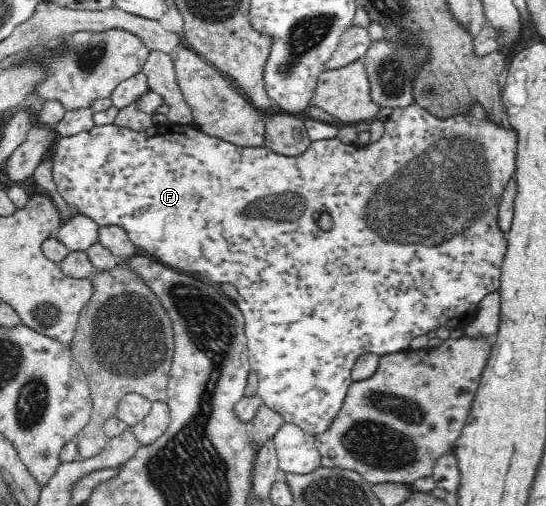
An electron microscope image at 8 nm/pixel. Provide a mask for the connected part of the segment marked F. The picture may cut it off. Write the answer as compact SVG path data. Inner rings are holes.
M475 102L470 110L466 114L457 114L449 116L445 119L439 119L435 115L431 115L431 112L427 112L425 108L421 107L417 103L410 103L407 107L394 108L388 120L384 121L384 132L380 140L365 145L345 144L339 140L339 138L322 139L319 141L312 141L309 147L301 154L296 156L285 156L277 154L268 148L267 146L261 147L241 147L234 143L219 139L218 137L211 137L201 130L192 127L191 125L179 125L179 124L165 124L162 126L155 126L148 133L145 131L133 131L126 127L119 127L115 124L108 125L96 125L89 131L83 131L77 135L71 137L58 137L53 155L53 177L54 183L57 187L57 192L61 195L62 200L75 210L77 213L81 213L90 219L93 219L99 226L117 225L123 228L131 242L143 251L144 254L149 255L158 263L165 264L174 270L179 272L189 273L195 277L199 277L208 283L212 283L218 286L222 283L232 283L237 288L239 296L235 303L239 305L238 309L243 313L244 332L248 339L248 360L251 366L251 370L255 372L258 379L258 390L257 395L261 398L263 404L271 408L273 411L281 414L283 419L287 423L294 423L303 431L311 435L320 434L324 432L330 425L331 420L335 419L335 416L339 413L341 406L343 405L347 390L352 382L352 367L353 364L358 360L359 356L364 353L377 354L379 357L385 354L395 353L401 350L409 349L409 342L419 335L425 335L429 331L436 331L441 326L446 326L448 329L453 331L455 334L464 326L464 324L471 321L477 311L479 303L482 303L481 299L493 291L498 291L500 288L500 277L502 272L502 263L506 254L507 241L505 234L499 228L499 222L497 222L498 208L500 203L500 197L504 193L504 188L507 187L509 181L513 178L513 174L516 171L516 153L517 153L517 132L508 125L509 128L505 128L503 124L497 124L487 118L487 112L481 104Z

